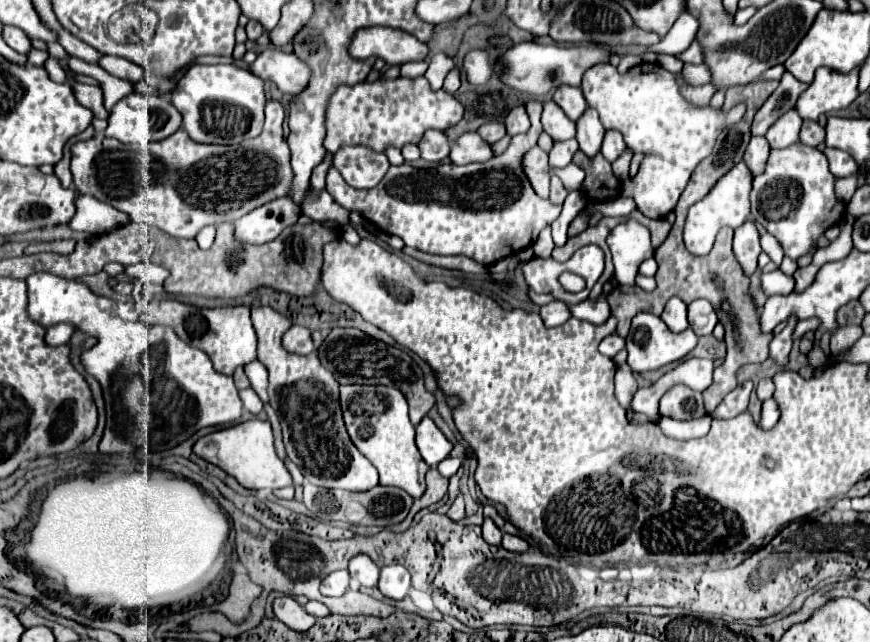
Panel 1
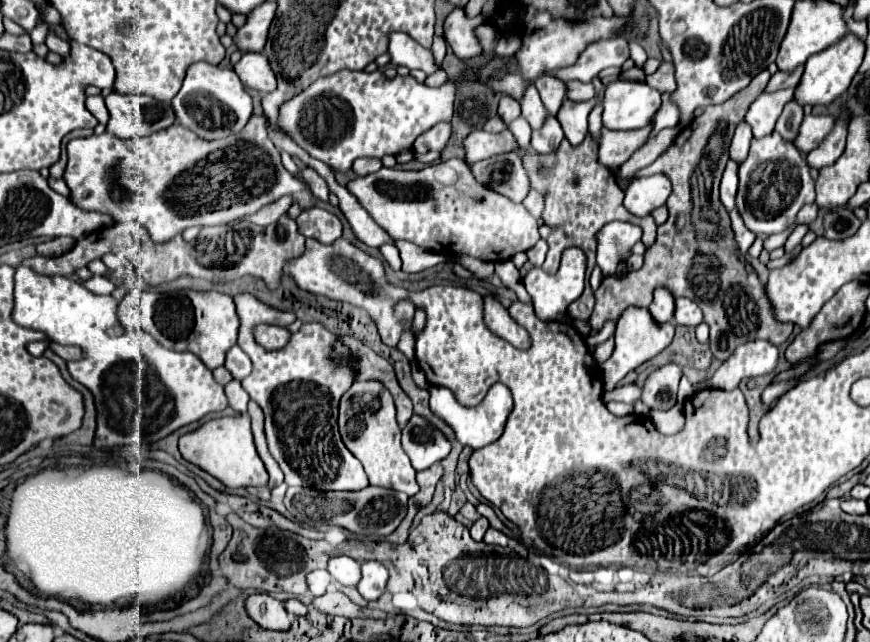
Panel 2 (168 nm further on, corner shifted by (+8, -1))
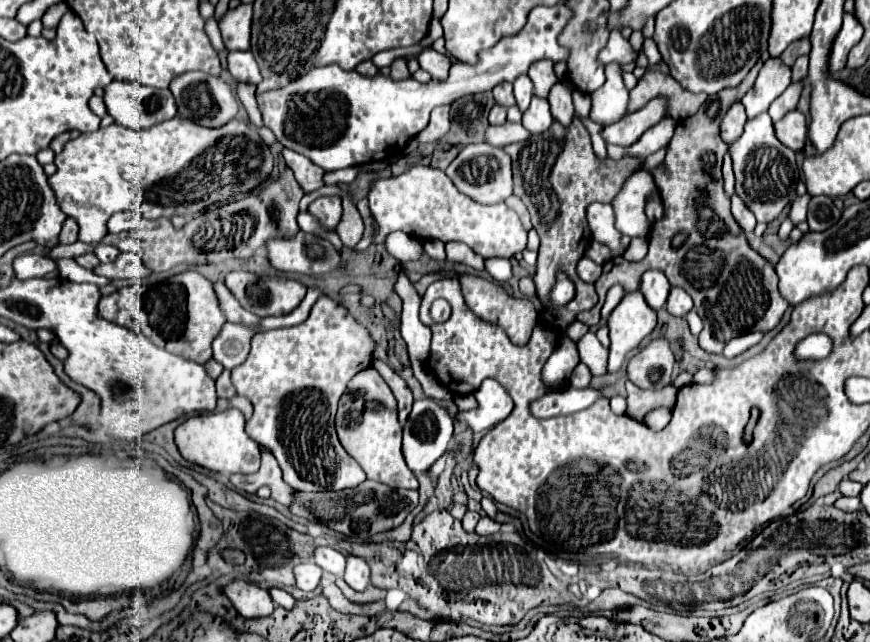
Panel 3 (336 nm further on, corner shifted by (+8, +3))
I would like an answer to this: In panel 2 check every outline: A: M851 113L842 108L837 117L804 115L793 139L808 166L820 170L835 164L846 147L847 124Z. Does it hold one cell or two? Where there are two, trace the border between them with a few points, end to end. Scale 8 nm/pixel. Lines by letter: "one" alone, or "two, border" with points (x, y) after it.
A: two, border (835, 117), (835, 122), (829, 133), (804, 155)

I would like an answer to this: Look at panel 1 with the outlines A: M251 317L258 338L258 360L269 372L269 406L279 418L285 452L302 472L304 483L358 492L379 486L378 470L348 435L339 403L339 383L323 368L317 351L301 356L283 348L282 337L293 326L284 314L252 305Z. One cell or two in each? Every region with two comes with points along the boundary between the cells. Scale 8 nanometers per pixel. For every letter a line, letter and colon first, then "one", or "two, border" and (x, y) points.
A: one

